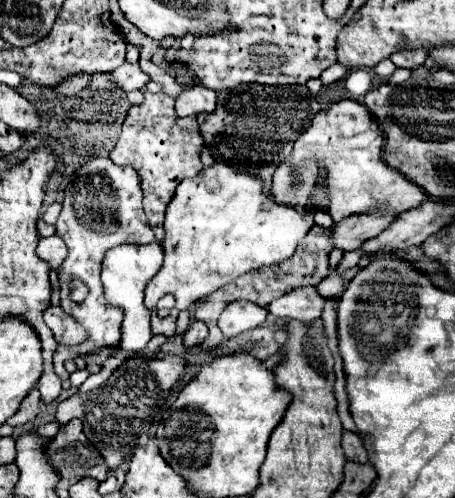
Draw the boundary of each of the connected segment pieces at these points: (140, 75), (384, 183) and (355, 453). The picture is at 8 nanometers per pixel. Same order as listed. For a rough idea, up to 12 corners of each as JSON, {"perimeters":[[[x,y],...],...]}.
{"perimeters":[[[124,64],[114,82],[126,90],[144,88],[150,80],[138,64]],[[368,110],[314,116],[292,158],[326,168],[330,216],[400,216],[424,192],[382,160]],[[344,432],[346,460],[368,462],[366,448],[354,432]]]}

